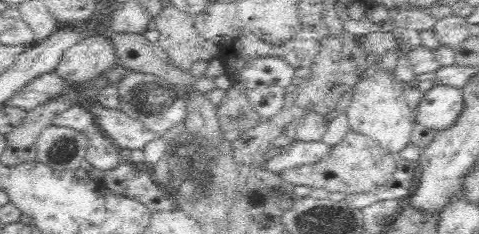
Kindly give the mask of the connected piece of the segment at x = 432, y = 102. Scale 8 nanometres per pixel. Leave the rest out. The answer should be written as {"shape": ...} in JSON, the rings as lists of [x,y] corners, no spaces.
{"shape":[[[435,84],[423,94],[415,108],[415,117],[418,124],[423,124],[432,130],[442,130],[461,111],[462,94],[458,88]]]}

